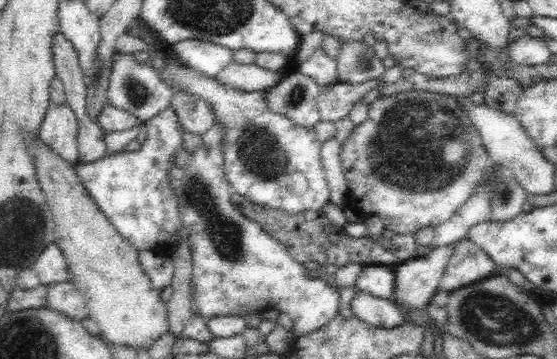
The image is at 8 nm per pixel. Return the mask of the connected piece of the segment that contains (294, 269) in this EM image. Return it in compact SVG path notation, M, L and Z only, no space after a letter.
M202 143L189 152L182 145L174 156L174 166L168 172L169 187L177 194L180 220L184 227L183 235L186 236L192 257L193 275L189 290L192 311L206 321L214 316L242 317L254 311L264 311L267 306L269 308L273 306L292 319L289 340L293 342L300 336L318 330L337 315L340 308L338 286L329 286L328 282L324 282L320 277L308 277L309 270L303 263L292 260L284 245L264 232L258 222L250 220L234 207L234 203L230 200L233 191L223 170L222 146L220 143L216 147L206 148Z

